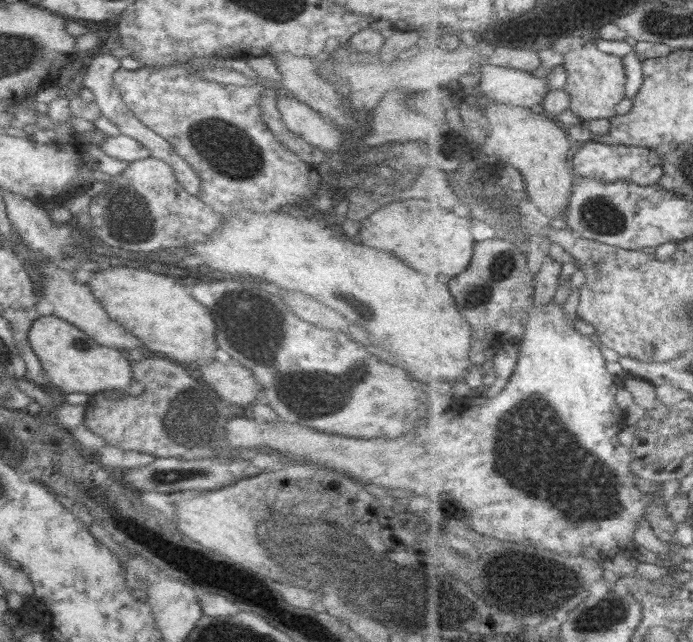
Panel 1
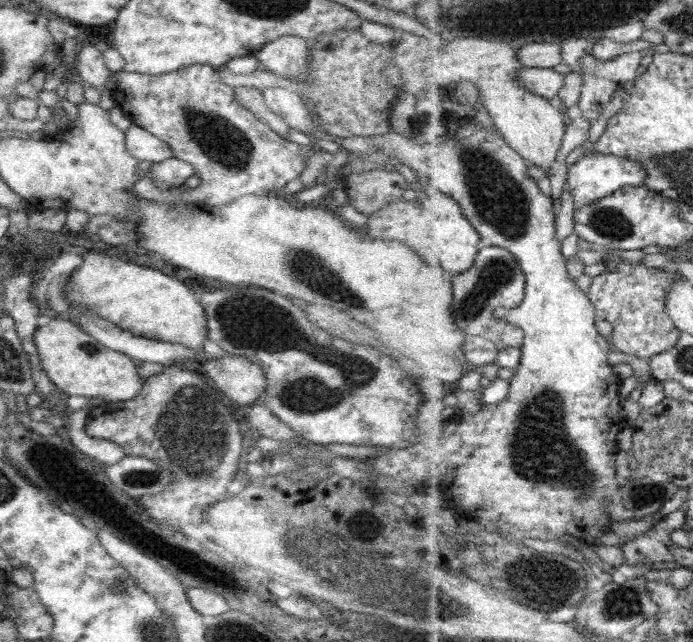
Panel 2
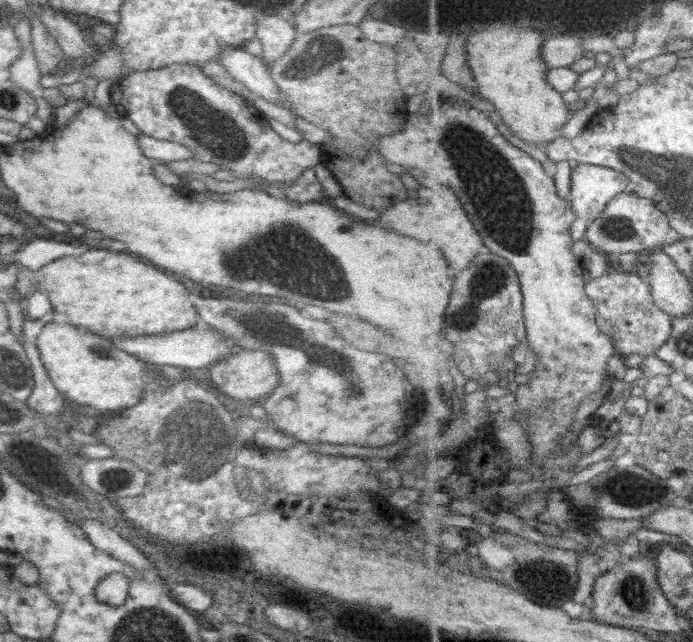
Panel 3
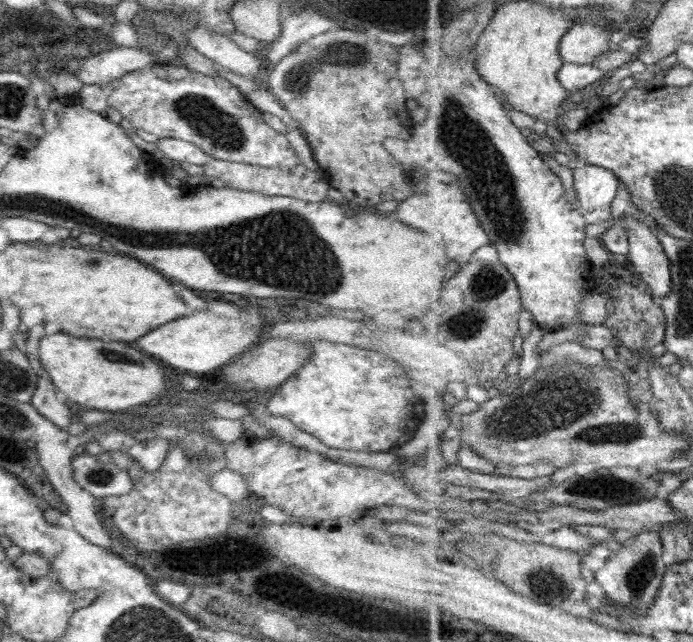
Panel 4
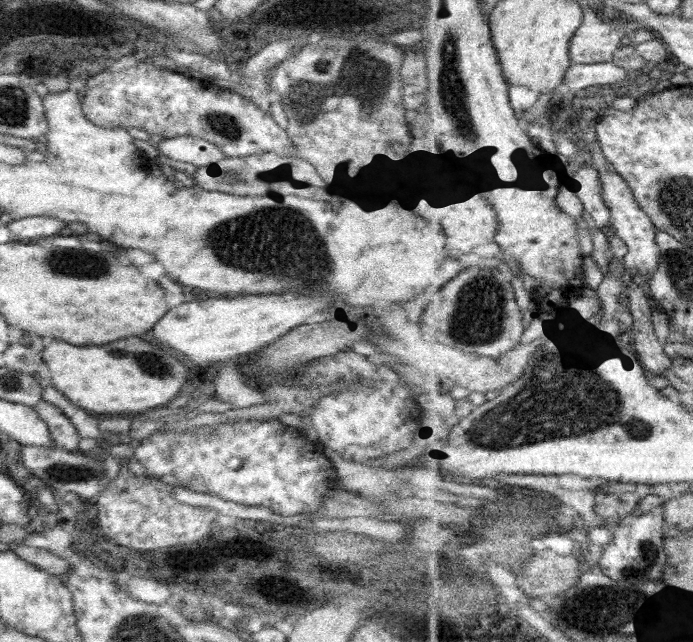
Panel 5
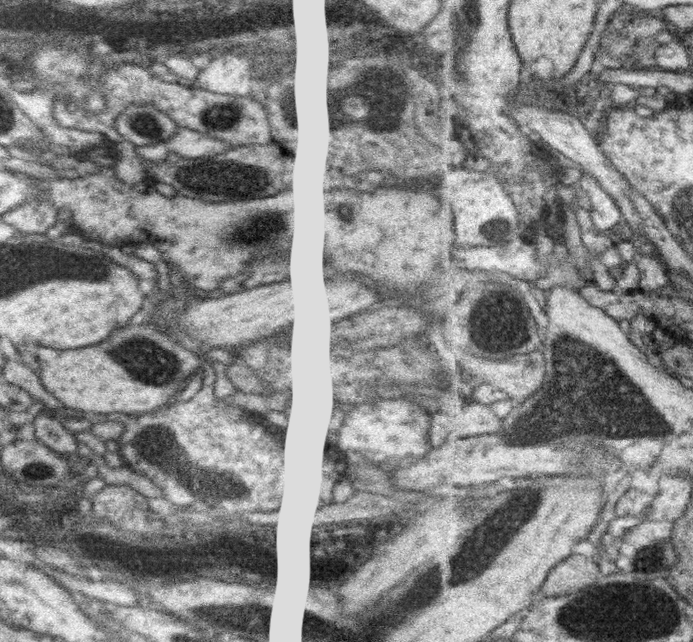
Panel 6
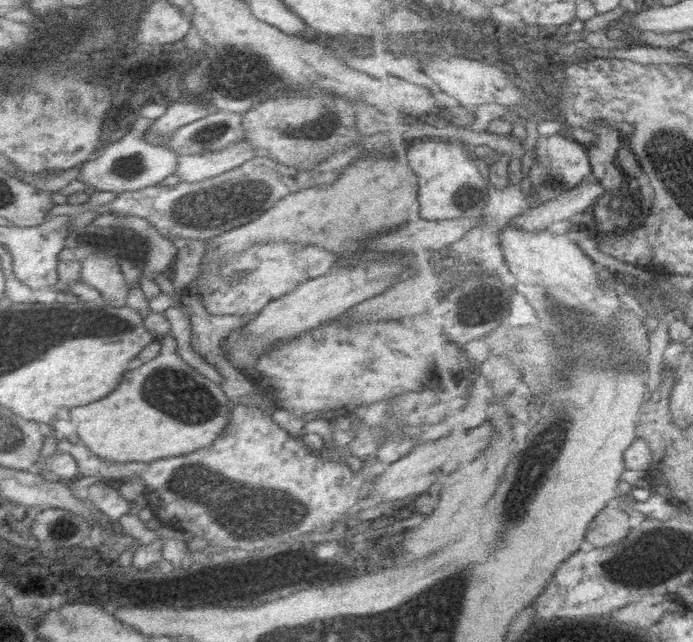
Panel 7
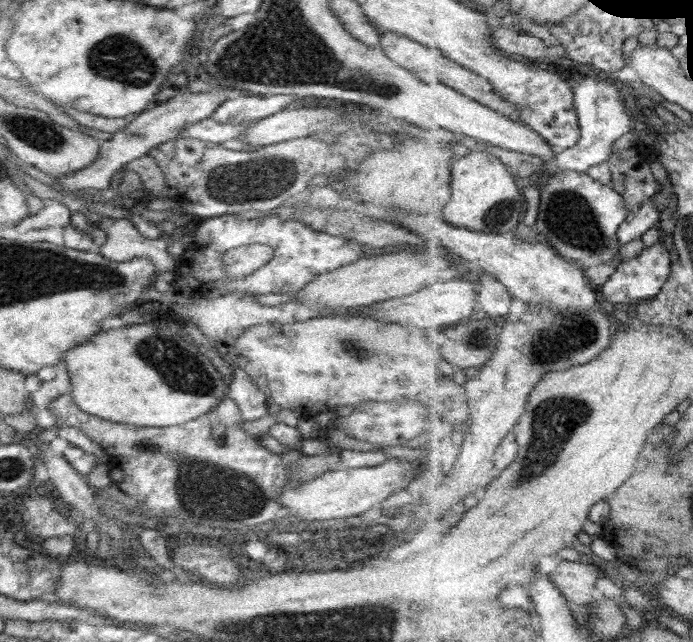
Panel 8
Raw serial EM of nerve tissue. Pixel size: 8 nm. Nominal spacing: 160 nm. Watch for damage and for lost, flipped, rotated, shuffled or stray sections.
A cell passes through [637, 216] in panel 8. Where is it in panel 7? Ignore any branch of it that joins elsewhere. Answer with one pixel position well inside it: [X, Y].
[564, 208]

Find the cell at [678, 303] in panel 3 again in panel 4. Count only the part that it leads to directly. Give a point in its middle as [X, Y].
[648, 256]

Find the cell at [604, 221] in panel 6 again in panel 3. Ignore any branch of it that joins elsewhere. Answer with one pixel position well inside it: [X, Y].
[593, 188]

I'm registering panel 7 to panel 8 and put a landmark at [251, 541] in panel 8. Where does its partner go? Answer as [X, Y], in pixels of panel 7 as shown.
[297, 556]

